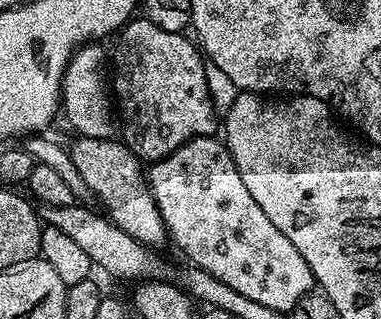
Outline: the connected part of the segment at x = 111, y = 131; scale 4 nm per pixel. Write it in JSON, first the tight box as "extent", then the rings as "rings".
{"extent":[60,42,116,139],"rings":[[[91,42],[82,45],[74,50],[71,56],[66,73],[62,79],[62,94],[60,97],[60,108],[70,119],[70,124],[75,128],[77,135],[90,138],[108,139],[113,137],[116,132],[116,116],[112,111],[112,96],[108,91],[108,52],[101,48],[101,43]]]}

